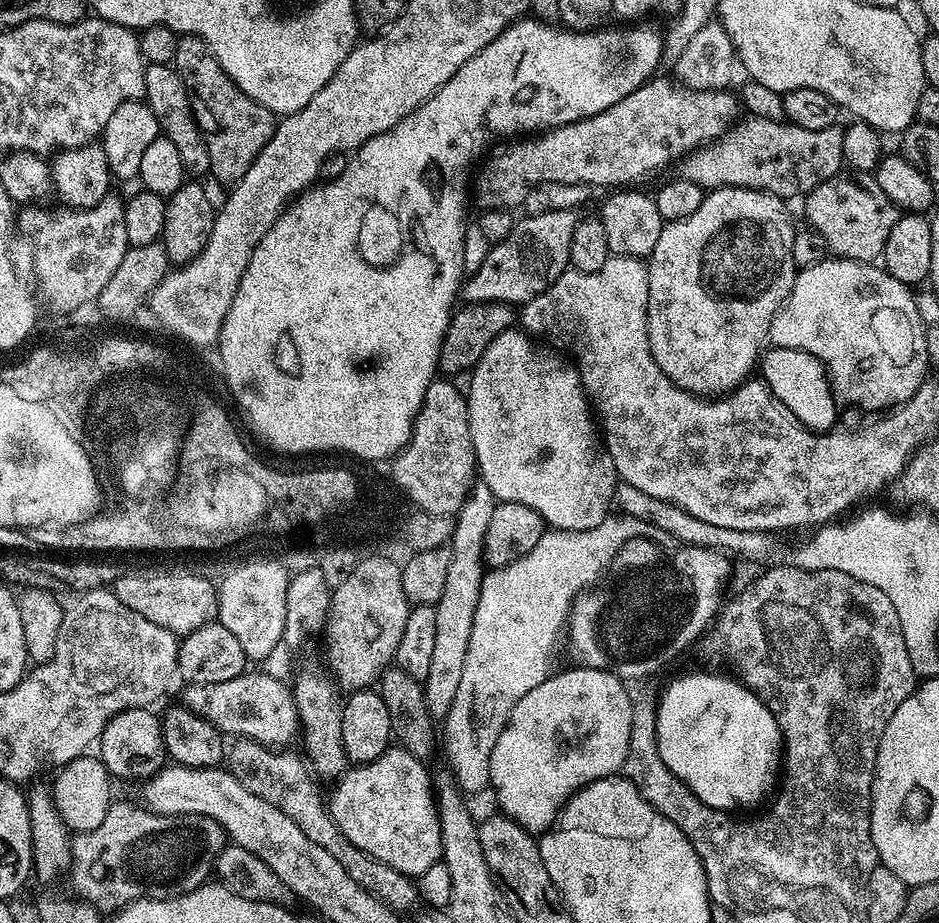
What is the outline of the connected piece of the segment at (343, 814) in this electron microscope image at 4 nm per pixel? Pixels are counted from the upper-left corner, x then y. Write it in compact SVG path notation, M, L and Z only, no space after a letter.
M401 746L389 747L374 762L369 764L357 764L349 767L339 780L335 781L332 797L328 796L326 807L329 815L346 834L358 850L362 850L367 856L378 858L386 866L398 870L403 876L413 878L422 874L422 870L434 866L440 859L442 850L442 838L440 837L440 815L436 813L436 798L434 795L434 780L424 769L425 761L410 753Z

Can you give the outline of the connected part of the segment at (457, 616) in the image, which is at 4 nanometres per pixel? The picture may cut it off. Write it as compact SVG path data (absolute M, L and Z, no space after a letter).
M469 495L455 517L456 528L450 541L450 571L446 573L446 586L442 586L442 598L434 605L434 654L430 661L430 674L422 685L428 708L436 718L447 716L454 702L454 694L458 694L458 682L462 682L462 666L466 666L466 650L470 646L470 630L474 630L474 610L478 606L478 594L486 571L484 539L488 515L494 507L493 501L487 495L484 496Z

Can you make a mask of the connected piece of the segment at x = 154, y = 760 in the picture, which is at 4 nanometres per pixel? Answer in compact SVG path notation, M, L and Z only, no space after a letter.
M127 708L118 713L114 718L110 718L110 722L106 722L106 726L102 730L98 741L98 760L99 763L107 770L109 777L120 780L137 780L143 782L148 777L159 772L166 764L166 753L164 750L164 735L162 734L162 726L160 725L161 717L155 716L152 708Z

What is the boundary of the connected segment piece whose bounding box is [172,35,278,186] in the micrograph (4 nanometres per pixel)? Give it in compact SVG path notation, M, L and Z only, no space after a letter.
M180 36L178 50L172 59L177 74L186 86L188 101L192 107L192 117L200 127L210 158L208 172L225 186L231 186L250 170L254 158L270 142L278 123L277 117L266 106L254 102L222 70L222 66L212 57L211 50L197 36Z

